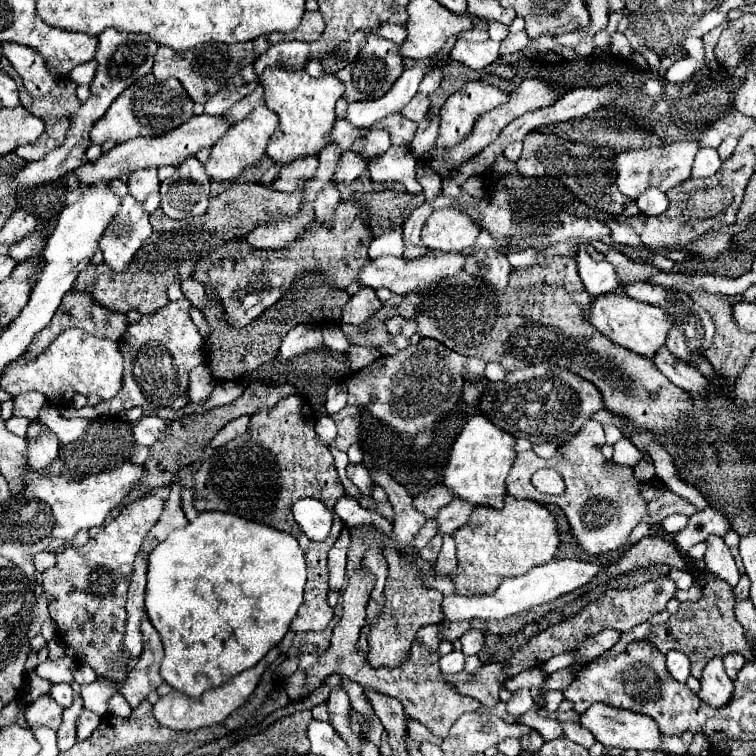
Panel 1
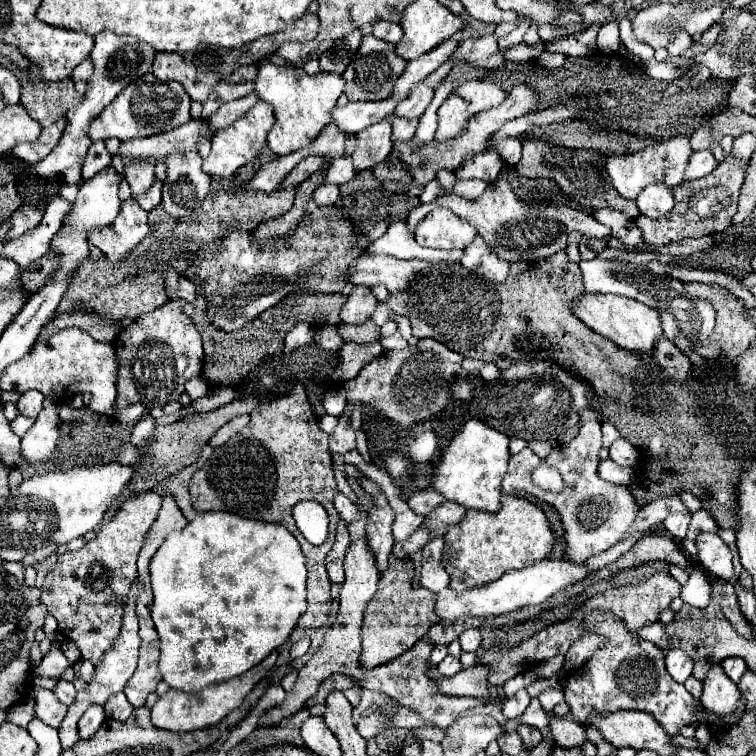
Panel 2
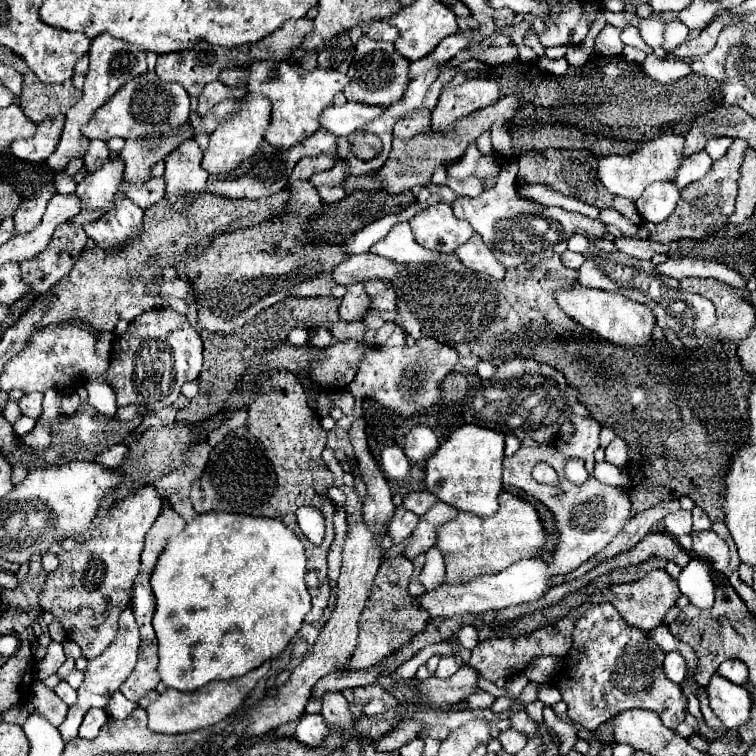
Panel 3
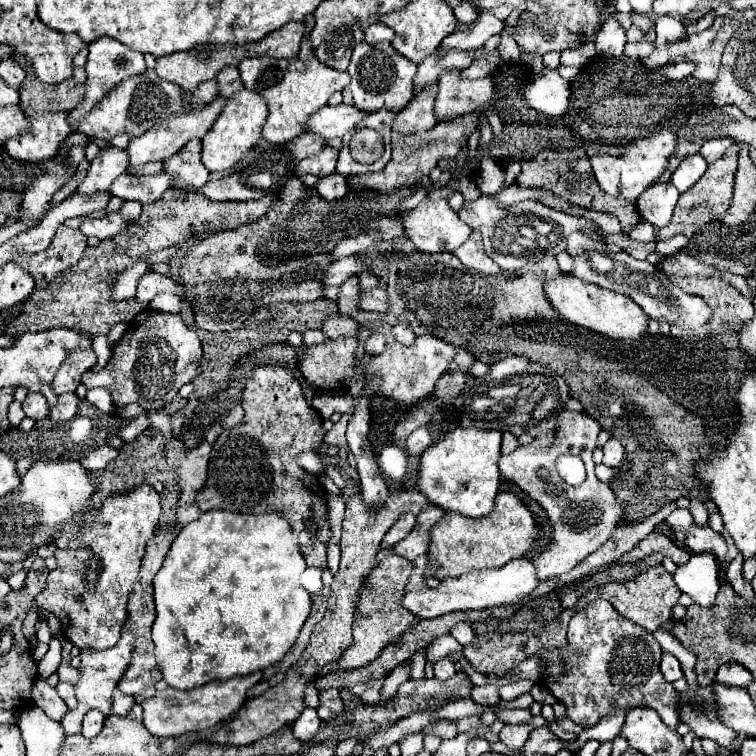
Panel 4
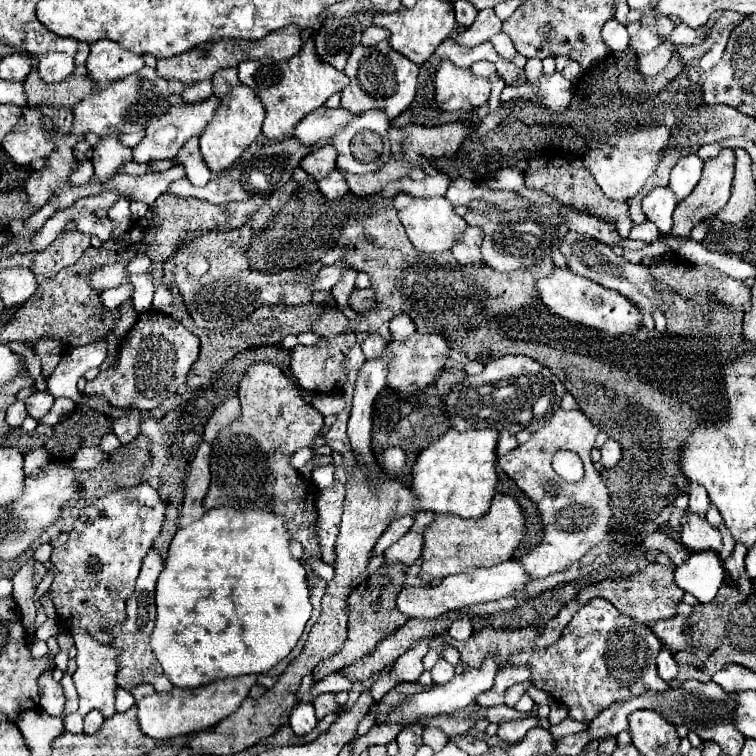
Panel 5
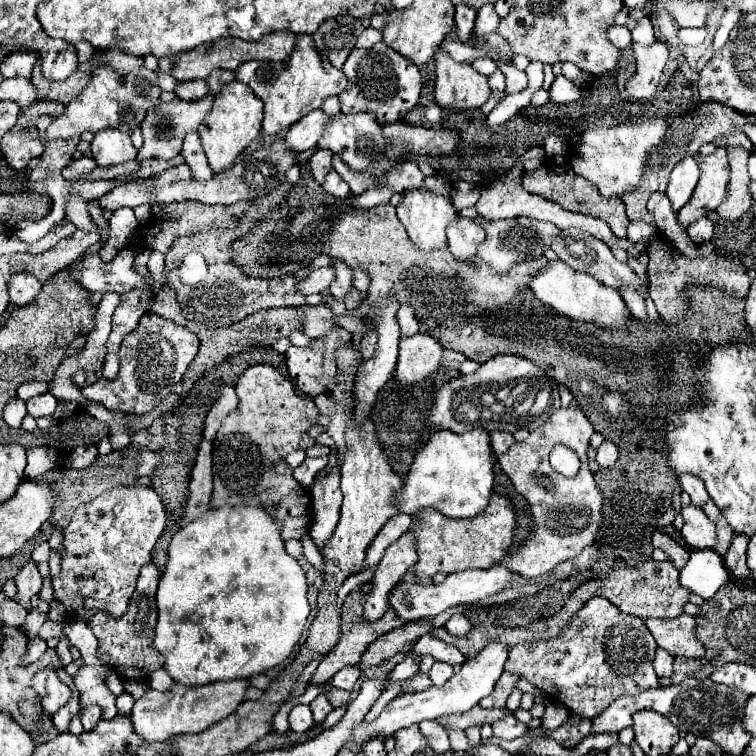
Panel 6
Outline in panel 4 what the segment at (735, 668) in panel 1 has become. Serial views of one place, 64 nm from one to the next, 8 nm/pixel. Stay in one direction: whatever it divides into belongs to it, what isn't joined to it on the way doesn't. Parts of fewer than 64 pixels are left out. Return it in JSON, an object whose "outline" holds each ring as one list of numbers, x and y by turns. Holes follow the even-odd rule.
{"outline":[[722,664,716,672,714,682,724,684,724,686,748,688,752,684,752,674,742,664]]}

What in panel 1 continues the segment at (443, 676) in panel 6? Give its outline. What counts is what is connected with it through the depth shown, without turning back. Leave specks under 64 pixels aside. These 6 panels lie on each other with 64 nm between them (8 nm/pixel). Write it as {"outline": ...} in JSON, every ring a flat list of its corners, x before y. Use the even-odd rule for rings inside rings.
{"outline":[[450,652,440,658,442,674,456,674,464,670,464,652]]}

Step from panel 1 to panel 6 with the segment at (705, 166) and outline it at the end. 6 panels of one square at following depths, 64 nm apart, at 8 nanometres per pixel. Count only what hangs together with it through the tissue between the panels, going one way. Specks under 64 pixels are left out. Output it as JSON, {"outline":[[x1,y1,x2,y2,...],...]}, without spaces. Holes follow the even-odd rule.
{"outline":[[684,158,676,164,676,168,670,174,670,184,666,188,666,196,670,198,674,214,678,214,692,198,696,182,698,182,698,164,694,158]]}

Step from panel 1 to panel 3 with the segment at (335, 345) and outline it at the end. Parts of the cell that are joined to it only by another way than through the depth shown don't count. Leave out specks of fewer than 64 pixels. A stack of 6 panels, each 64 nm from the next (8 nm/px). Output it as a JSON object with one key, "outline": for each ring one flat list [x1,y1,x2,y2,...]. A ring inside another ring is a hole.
{"outline":[[318,328,318,330,310,330,308,332,308,344,316,346,316,348,324,348,332,342,332,334,326,330,326,328]]}

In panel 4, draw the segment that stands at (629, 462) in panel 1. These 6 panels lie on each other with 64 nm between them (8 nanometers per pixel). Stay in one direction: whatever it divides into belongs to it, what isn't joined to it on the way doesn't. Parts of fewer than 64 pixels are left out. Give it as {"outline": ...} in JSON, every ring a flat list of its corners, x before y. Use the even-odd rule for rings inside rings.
{"outline":[[610,438,610,440,604,444,602,450,604,450,604,460,602,460,602,464,610,466,610,468,620,466,622,456,624,456,624,448,622,448,622,444,620,444,616,438]]}

